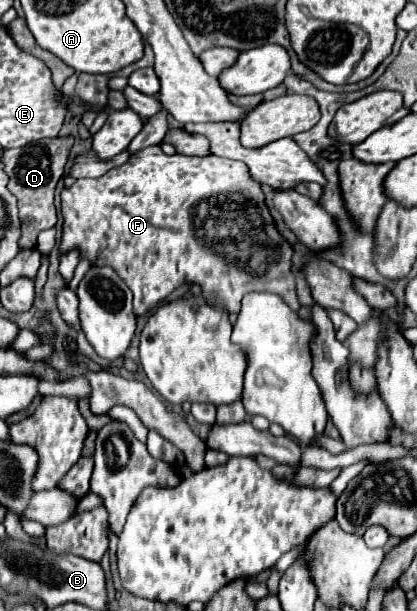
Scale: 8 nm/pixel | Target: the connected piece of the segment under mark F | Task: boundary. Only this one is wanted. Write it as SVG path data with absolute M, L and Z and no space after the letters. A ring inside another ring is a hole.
M151 146L145 148L143 152L139 152L139 156L129 158L123 166L111 168L107 174L103 174L101 178L93 180L93 178L79 178L75 180L73 186L65 188L61 192L61 216L63 216L63 232L61 232L61 244L59 244L59 256L67 254L71 250L79 250L79 258L87 258L91 262L91 266L111 266L119 278L131 288L133 292L133 306L135 306L135 316L145 316L151 308L155 308L163 298L167 298L175 288L179 288L183 282L189 284L199 284L203 290L203 298L207 304L211 306L219 306L229 314L237 314L241 310L241 298L247 292L273 292L277 296L283 298L283 302L291 308L291 310L299 310L299 300L295 296L295 274L291 272L293 266L293 244L289 244L277 230L273 216L269 214L269 208L265 204L265 194L261 190L261 184L255 182L249 174L249 168L243 162L235 162L235 160L227 160L227 158L219 158L215 154L211 156L183 156L183 154L173 154L167 156L165 152L161 152L159 146Z

